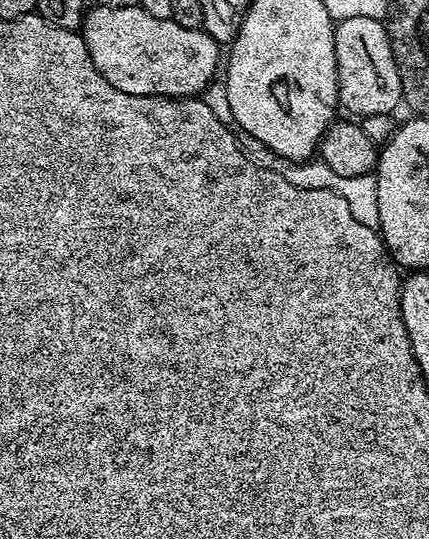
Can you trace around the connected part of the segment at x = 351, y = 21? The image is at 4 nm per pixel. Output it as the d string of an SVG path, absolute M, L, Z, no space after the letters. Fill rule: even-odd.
M351 16L340 19L333 31L335 40L335 60L337 61L337 96L342 111L350 110L357 114L358 119L380 114L393 114L396 106L402 105L401 81L399 68L395 64L393 49L389 43L389 32L386 23L379 18L371 16Z

